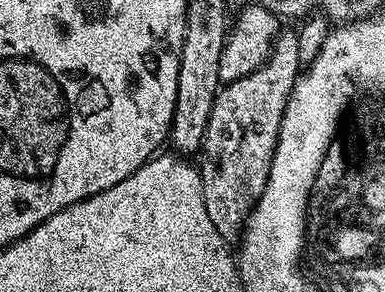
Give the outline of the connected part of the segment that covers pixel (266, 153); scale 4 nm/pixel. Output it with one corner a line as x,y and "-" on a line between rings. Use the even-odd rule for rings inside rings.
284,28
276,36
272,55
260,67
221,85
216,92
203,144
198,151
198,169
206,212
218,234
227,242
243,233
257,197
265,190
273,153
280,139
284,109
301,70
298,33
295,29

